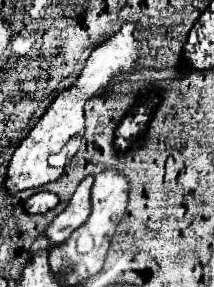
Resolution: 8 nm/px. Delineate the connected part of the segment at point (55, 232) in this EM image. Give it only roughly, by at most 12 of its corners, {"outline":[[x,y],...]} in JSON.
{"outline":[[93,177],[79,183],[43,235],[63,243],[91,213]]}

